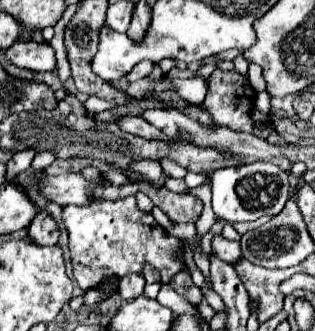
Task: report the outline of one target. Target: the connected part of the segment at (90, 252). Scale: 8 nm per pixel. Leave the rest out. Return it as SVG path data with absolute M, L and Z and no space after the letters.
M134 197L98 201L90 207L68 205L62 209L62 221L70 235L74 281L84 291L98 287L106 277L142 273L144 265L150 265L154 271L158 271L162 283L168 283L178 273L178 263L170 259L170 247L178 243L176 237L156 223L152 213L138 209Z

